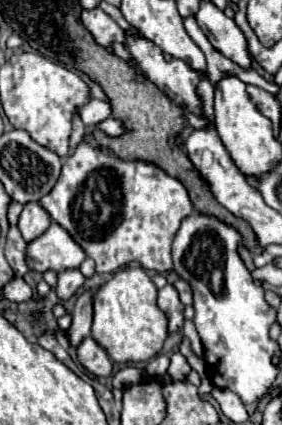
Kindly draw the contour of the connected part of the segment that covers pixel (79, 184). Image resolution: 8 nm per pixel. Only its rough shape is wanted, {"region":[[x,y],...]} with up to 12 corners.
{"region":[[93,129],[39,203],[113,273],[171,271],[179,179]]}

